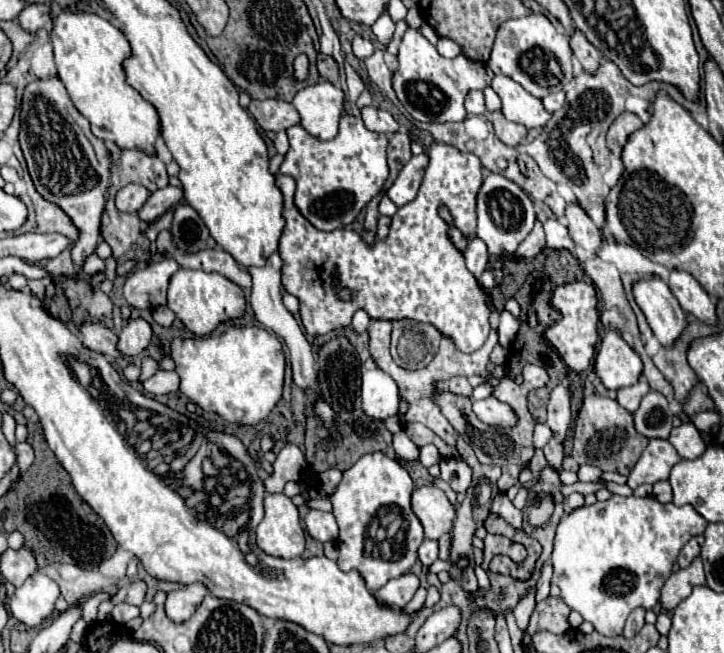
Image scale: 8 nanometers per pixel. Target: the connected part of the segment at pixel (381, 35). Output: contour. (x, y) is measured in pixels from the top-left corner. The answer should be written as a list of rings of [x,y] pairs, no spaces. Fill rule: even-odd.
[[[386,4],[386,10],[380,14],[380,18],[374,22],[372,32],[374,32],[374,36],[376,36],[382,44],[388,44],[388,42],[390,42],[390,38],[392,38],[392,34],[394,34],[394,22],[392,22],[390,16],[388,16],[388,4]]]

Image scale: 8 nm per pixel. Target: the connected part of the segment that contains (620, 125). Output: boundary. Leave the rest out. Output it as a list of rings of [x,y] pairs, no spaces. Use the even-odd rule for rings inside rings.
[[[622,112],[610,126],[608,134],[606,134],[606,144],[610,148],[610,152],[614,156],[620,156],[622,154],[622,148],[628,140],[628,136],[638,130],[642,126],[642,120],[636,116],[636,114],[630,114],[630,112]]]

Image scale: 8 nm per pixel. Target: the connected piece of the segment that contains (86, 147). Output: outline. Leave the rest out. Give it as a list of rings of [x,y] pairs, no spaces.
[[[58,78],[28,84],[22,98],[20,146],[36,190],[46,200],[58,204],[78,226],[80,236],[72,246],[72,262],[74,266],[82,268],[82,262],[86,260],[86,256],[94,254],[98,244],[100,218],[104,212],[104,192],[108,188],[110,176],[98,174],[100,162],[84,132],[68,114],[68,100],[68,92]]]

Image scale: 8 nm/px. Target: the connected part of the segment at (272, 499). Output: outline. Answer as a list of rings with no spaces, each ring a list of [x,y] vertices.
[[[266,494],[266,514],[256,528],[256,544],[270,556],[296,558],[304,552],[298,508],[286,494]]]

